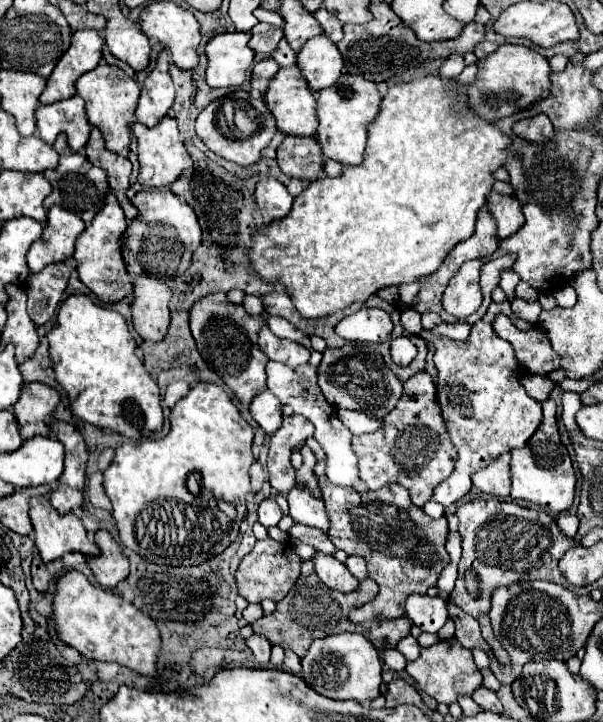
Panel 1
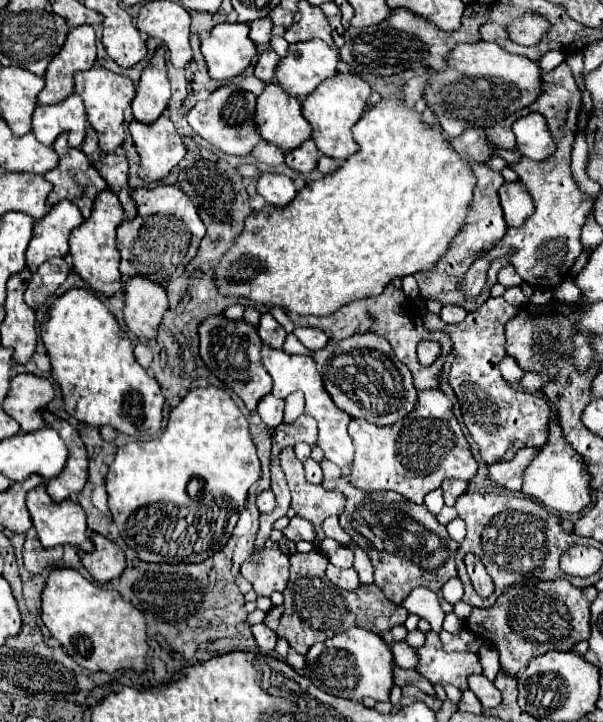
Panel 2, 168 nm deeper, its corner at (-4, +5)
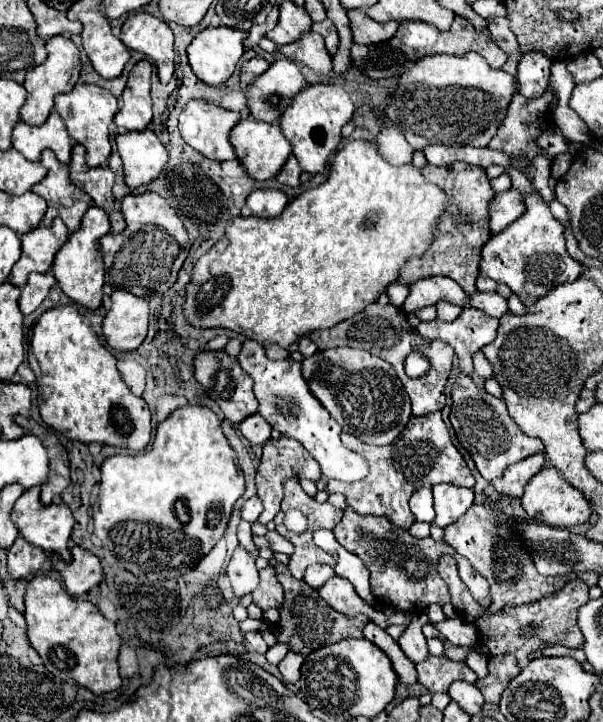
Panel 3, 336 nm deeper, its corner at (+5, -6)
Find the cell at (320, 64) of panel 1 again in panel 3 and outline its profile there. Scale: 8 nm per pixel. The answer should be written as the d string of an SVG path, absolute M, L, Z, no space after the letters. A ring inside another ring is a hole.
M279 57L263 75L259 75L255 83L245 89L251 115L261 121L277 123L283 109L289 107L291 99L303 87L307 87L307 81L301 67L287 57Z

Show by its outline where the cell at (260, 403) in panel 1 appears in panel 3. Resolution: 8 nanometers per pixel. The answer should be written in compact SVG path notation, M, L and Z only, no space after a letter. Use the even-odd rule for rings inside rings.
M249 415L241 425L239 425L239 431L243 433L243 437L251 443L251 445L263 445L269 441L271 437L271 427L269 423L259 415Z

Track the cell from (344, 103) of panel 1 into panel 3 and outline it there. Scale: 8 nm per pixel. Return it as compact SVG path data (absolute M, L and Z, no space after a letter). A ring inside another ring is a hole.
M319 83L305 87L299 95L293 97L291 105L285 109L279 125L283 135L293 145L293 155L307 173L323 173L327 169L327 159L337 151L341 143L341 129L353 117L355 105L349 93L333 83Z

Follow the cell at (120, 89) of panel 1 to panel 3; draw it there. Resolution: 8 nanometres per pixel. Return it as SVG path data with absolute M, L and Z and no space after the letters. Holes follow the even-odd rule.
M77 83L71 91L61 93L55 97L55 109L57 113L65 119L69 135L85 145L87 149L87 163L89 167L99 167L105 165L109 155L111 155L111 143L109 143L109 125L113 123L115 113L119 111L117 107L117 97L111 95L107 89L89 85L89 83Z

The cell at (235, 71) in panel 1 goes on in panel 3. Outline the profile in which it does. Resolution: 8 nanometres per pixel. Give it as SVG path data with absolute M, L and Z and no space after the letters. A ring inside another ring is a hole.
M207 27L187 47L187 57L193 73L207 85L225 83L241 55L245 31L231 27Z

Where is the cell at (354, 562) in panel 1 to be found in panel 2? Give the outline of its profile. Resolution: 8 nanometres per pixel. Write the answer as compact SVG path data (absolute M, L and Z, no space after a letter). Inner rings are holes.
M338 548L328 556L328 562L334 566L340 566L340 568L350 568L352 560L354 560L354 554L348 548Z

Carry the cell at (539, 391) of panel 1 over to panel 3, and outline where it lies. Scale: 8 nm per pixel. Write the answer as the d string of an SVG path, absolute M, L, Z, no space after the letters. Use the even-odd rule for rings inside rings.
M477 351L473 355L473 367L475 367L475 373L483 379L493 379L493 367L489 365L489 361L485 359L485 355L481 351Z

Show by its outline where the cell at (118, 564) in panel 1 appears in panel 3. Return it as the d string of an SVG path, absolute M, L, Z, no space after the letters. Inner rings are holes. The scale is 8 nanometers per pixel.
M73 547L71 553L73 553L71 563L63 561L59 555L51 555L53 567L61 573L65 587L71 595L85 595L103 581L105 577L103 565L97 555L85 551L83 547Z

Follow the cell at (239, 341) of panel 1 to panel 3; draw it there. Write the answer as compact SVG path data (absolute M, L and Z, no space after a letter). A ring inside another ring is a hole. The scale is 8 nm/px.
M225 349L201 351L201 353L197 353L193 367L195 367L195 379L203 385L205 393L223 409L223 413L229 421L239 425L245 417L257 413L257 399L253 395L253 379L245 371L241 371L237 357L229 355Z

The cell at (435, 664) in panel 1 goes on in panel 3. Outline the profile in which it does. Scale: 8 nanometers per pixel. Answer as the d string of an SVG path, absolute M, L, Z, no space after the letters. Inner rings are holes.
M433 655L417 663L417 673L419 673L417 681L425 685L429 693L437 693L437 691L447 693L453 681L467 681L467 683L477 681L477 675L463 661L451 661Z

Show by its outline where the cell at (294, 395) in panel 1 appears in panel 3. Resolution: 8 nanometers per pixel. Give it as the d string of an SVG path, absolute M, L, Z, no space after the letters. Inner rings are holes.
M245 339L243 349L237 359L239 359L243 371L249 373L251 379L255 381L253 391L259 401L259 413L267 419L267 423L273 429L297 439L313 455L313 459L321 465L321 473L327 479L359 481L367 475L367 469L369 469L367 461L341 443L341 439L339 439L341 425L325 411L325 407L309 391L309 387L301 375L301 363L297 363L293 359L271 361L265 357L263 347L251 339Z

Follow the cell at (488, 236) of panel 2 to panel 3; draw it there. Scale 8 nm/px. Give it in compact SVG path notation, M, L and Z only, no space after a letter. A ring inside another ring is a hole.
M453 163L445 167L433 167L425 165L423 169L425 179L431 183L441 185L451 193L451 207L445 211L437 225L437 237L429 251L423 257L411 257L401 271L399 281L403 285L411 285L415 281L427 279L431 275L447 275L453 277L469 295L477 293L475 279L479 273L479 261L481 261L481 247L489 241L489 201L495 197L495 191L491 189L491 183L487 179L485 169L465 165L465 163Z

